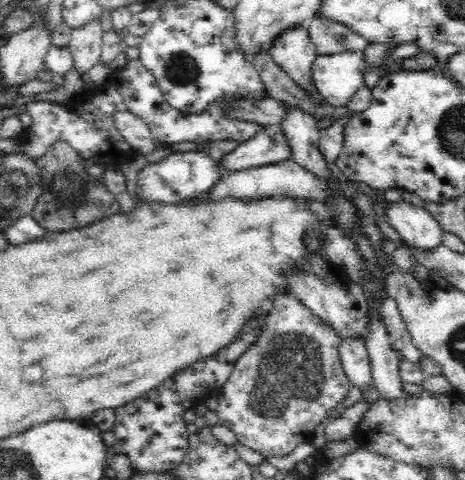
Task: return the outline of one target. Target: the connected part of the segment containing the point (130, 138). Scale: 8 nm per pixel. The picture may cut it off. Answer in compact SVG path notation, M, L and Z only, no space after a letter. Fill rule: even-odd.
M120 111L114 115L114 124L137 154L146 156L155 151L155 141L150 127L138 115Z

